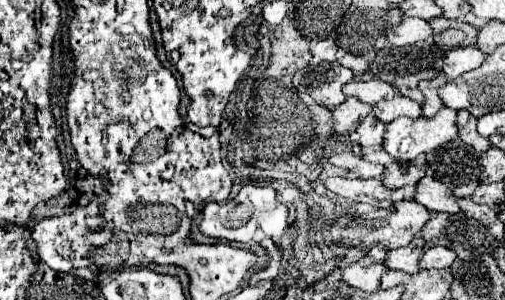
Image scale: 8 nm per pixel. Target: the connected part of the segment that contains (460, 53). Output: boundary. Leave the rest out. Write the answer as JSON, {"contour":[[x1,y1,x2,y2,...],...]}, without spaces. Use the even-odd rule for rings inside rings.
{"contour":[[465,46,465,48,451,48,447,52,445,64,443,64,443,72,449,80,455,80,459,76,463,76,465,72,471,72,475,68,479,68,479,64,483,64,483,60,487,58,485,52,479,52,479,48,475,46]]}

